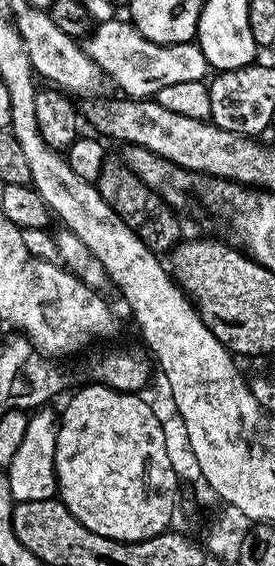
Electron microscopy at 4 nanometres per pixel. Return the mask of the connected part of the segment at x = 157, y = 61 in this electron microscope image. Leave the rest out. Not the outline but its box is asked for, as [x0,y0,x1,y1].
[82,19,209,98]

